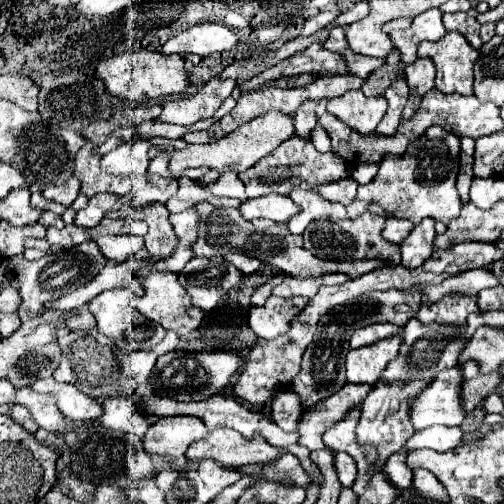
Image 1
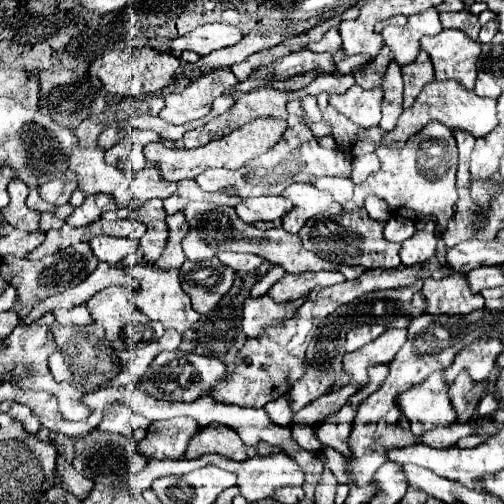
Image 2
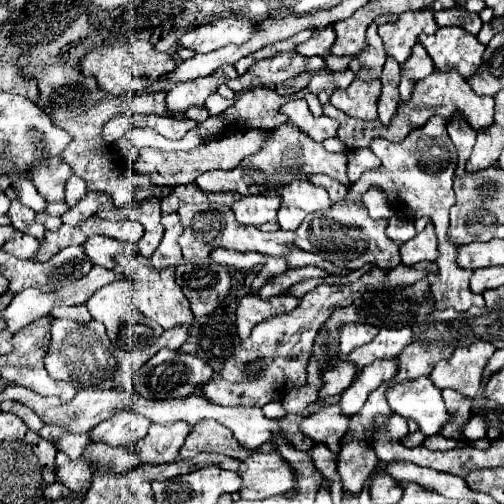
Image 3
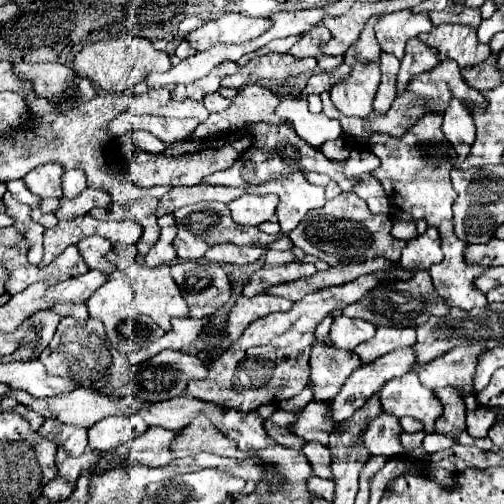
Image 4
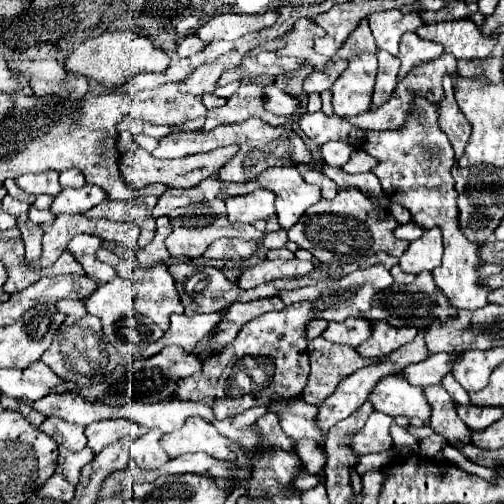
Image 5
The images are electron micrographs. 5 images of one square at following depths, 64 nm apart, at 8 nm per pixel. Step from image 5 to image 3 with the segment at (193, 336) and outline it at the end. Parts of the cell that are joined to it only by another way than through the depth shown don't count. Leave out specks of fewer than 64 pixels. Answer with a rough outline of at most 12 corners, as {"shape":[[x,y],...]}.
{"shape":[[186,326],[164,330],[154,348],[178,350],[188,338]]}

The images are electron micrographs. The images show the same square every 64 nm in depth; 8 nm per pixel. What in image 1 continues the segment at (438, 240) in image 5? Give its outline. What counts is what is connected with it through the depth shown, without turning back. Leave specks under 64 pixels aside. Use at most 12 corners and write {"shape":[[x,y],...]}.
{"shape":[[424,218],[402,240],[402,266],[418,268],[432,254],[434,220]]}

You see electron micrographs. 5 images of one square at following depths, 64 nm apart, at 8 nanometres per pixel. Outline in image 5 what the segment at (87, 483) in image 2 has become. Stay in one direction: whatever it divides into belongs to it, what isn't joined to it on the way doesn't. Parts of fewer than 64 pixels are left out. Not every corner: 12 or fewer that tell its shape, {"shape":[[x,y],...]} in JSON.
{"shape":[[58,448],[58,470],[78,484],[80,470],[94,458],[90,448]]}

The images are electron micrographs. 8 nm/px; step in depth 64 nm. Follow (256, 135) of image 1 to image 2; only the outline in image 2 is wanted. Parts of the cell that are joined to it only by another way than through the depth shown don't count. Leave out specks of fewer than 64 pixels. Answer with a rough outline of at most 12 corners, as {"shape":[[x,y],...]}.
{"shape":[[258,118],[206,146],[148,144],[146,164],[164,180],[206,168],[236,170],[270,150],[286,122]]}

